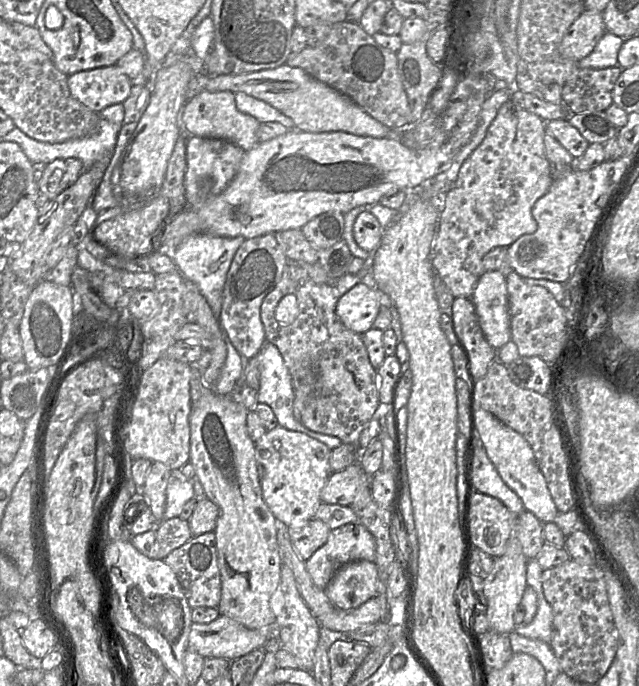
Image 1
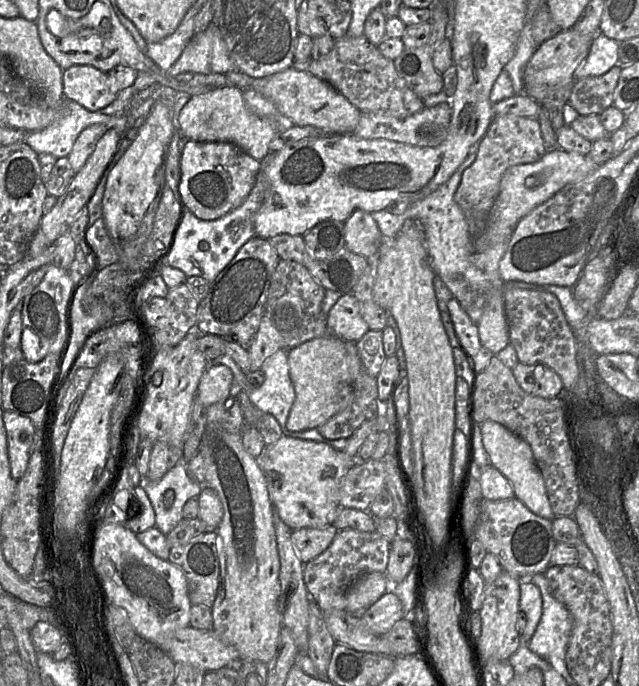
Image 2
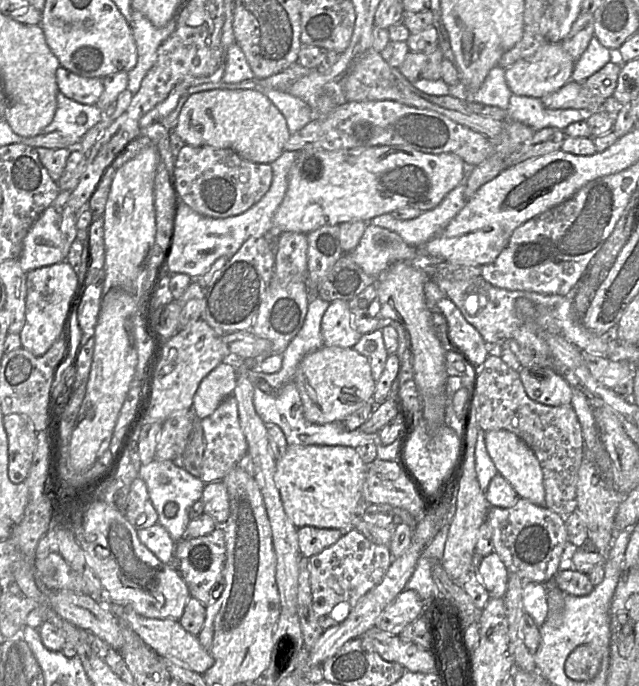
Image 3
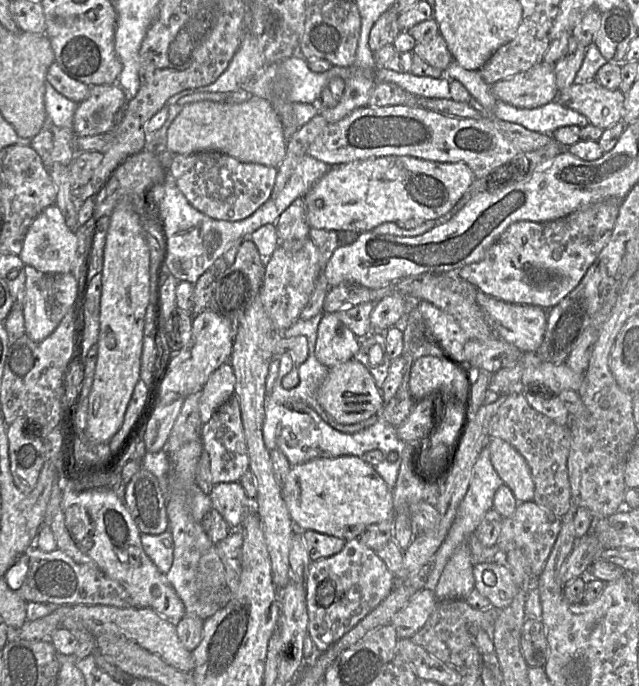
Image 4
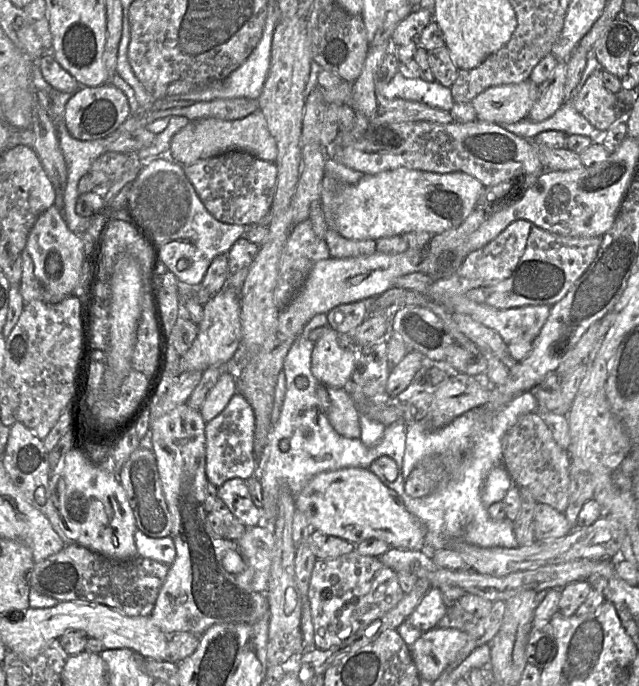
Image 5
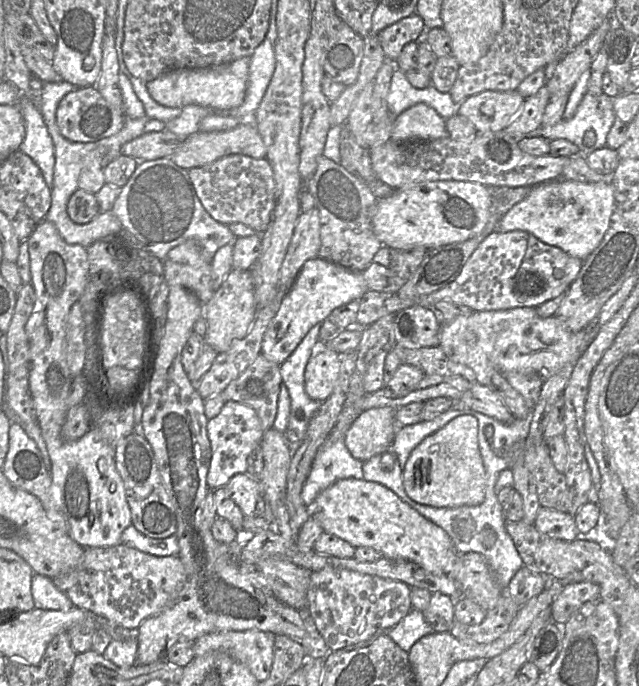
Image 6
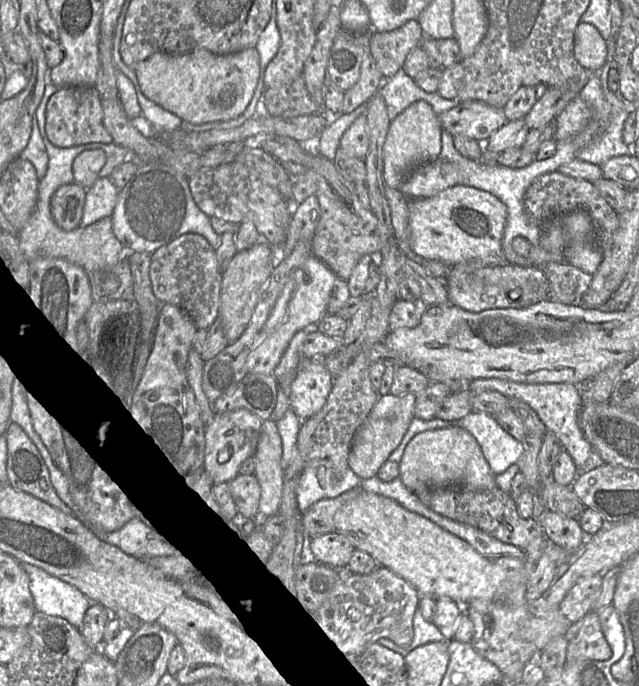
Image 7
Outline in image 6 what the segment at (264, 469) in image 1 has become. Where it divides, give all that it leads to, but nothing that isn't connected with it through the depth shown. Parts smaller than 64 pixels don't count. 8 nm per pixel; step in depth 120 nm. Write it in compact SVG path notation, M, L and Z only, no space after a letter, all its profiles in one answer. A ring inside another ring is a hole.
M347 478L347 479L339 480L335 482L334 484L332 484L331 486L329 486L328 488L326 488L325 490L323 490L317 496L317 498L315 499L311 507L308 507L308 508L309 508L310 517L314 518L319 523L319 525L322 527L325 533L333 534L347 541L354 548L362 547L362 546L371 547L375 549L376 551L380 552L382 556L384 557L393 558L393 559L404 559L404 560L414 562L420 565L421 567L423 567L425 570L435 575L440 575L440 574L449 575L450 571L452 571L452 565L454 564L459 554L456 551L453 541L450 538L450 536L447 534L447 532L445 532L441 527L434 524L432 521L425 518L423 515L421 515L411 506L403 502L392 490L376 482L369 482L364 479L355 479L355 478Z

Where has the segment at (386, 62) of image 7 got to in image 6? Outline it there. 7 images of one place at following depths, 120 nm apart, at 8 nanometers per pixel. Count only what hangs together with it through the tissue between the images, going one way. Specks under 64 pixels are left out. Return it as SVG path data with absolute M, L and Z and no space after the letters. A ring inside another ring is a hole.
M416 13L384 28L377 37L385 60L395 62L396 66L396 60L404 46L421 40L426 30L423 19Z

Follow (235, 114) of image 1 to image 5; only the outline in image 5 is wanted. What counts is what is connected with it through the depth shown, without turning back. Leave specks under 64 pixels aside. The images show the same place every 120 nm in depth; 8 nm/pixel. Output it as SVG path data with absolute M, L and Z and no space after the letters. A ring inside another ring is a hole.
M260 110L237 120L203 118L190 121L173 136L167 158L185 166L227 151L244 151L261 160L275 163L278 154L277 144Z

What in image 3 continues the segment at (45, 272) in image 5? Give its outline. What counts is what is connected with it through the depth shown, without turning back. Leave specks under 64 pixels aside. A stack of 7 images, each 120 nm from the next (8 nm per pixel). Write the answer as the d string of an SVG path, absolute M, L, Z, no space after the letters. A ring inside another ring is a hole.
M52 205L46 208L33 223L23 240L22 252L18 258L20 267L25 273L66 260L68 250L63 243L59 226L60 209Z

